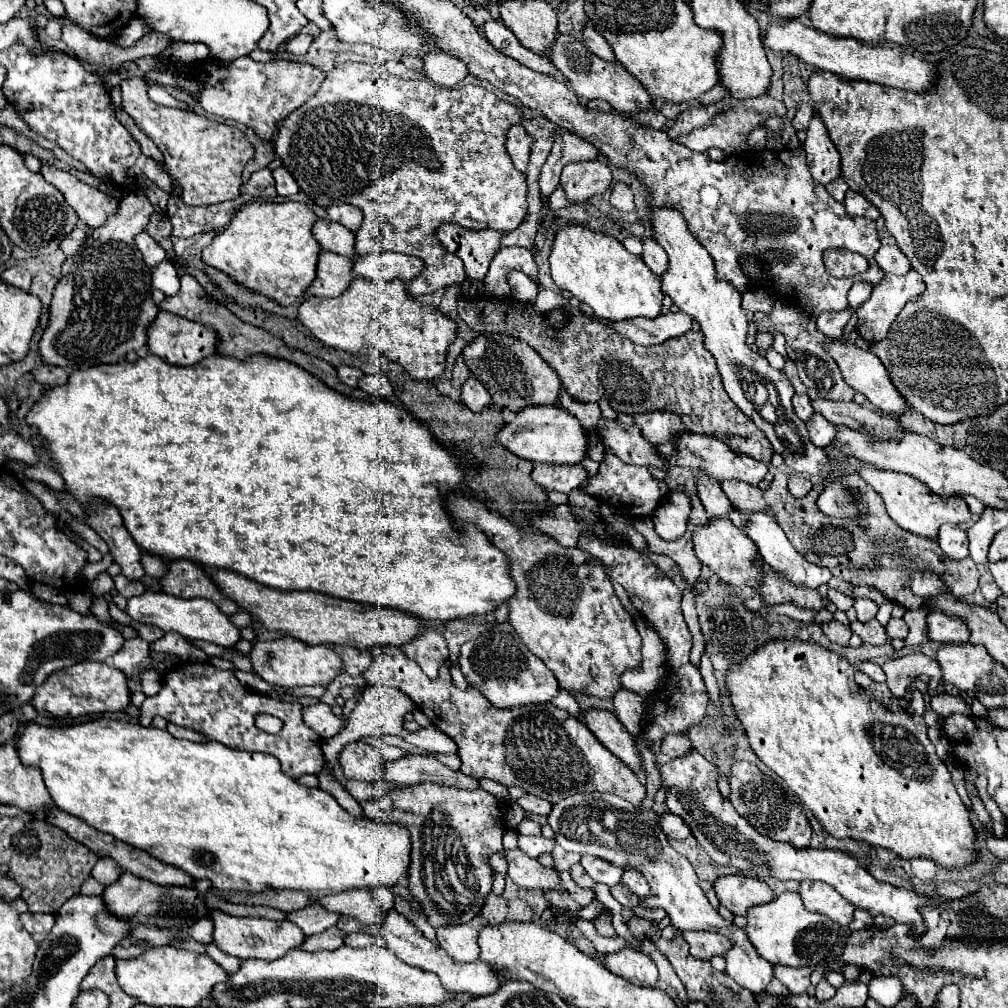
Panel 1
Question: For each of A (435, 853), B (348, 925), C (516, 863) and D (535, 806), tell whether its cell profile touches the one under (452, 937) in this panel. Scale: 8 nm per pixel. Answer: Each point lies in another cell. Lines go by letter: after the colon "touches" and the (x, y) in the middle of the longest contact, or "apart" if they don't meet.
A: touches (451, 924)
B: touches (454, 959)
C: apart
D: apart

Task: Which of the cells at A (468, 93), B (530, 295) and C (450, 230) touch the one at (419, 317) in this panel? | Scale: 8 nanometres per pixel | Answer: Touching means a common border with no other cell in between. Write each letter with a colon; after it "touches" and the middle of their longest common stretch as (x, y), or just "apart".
A: touches (407, 293)
B: apart
C: apart

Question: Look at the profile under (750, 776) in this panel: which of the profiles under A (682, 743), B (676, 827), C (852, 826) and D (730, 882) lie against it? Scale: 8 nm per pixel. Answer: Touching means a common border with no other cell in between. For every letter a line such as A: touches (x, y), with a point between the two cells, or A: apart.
A: apart
B: apart
C: touches (792, 791)
D: apart

